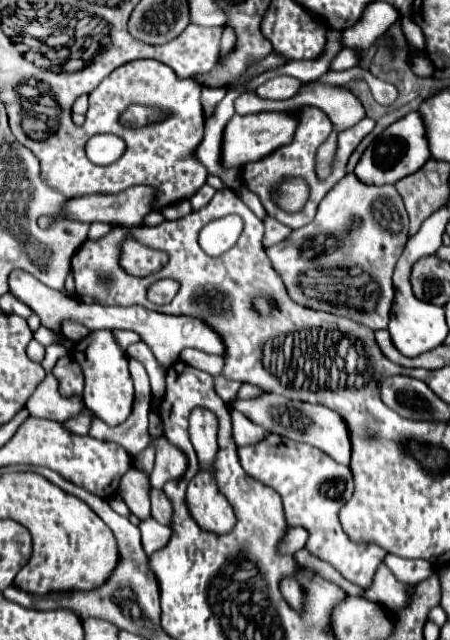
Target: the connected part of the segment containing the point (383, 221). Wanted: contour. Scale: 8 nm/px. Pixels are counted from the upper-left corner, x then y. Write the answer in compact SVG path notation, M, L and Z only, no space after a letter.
M348 173L346 183L338 183L338 205L330 205L330 219L314 219L306 227L292 231L290 227L278 223L274 217L266 215L264 227L262 245L268 247L266 255L274 271L284 281L284 287L292 301L308 309L352 319L374 331L388 327L394 301L392 271L408 241L408 213L394 185L362 185L352 173Z

